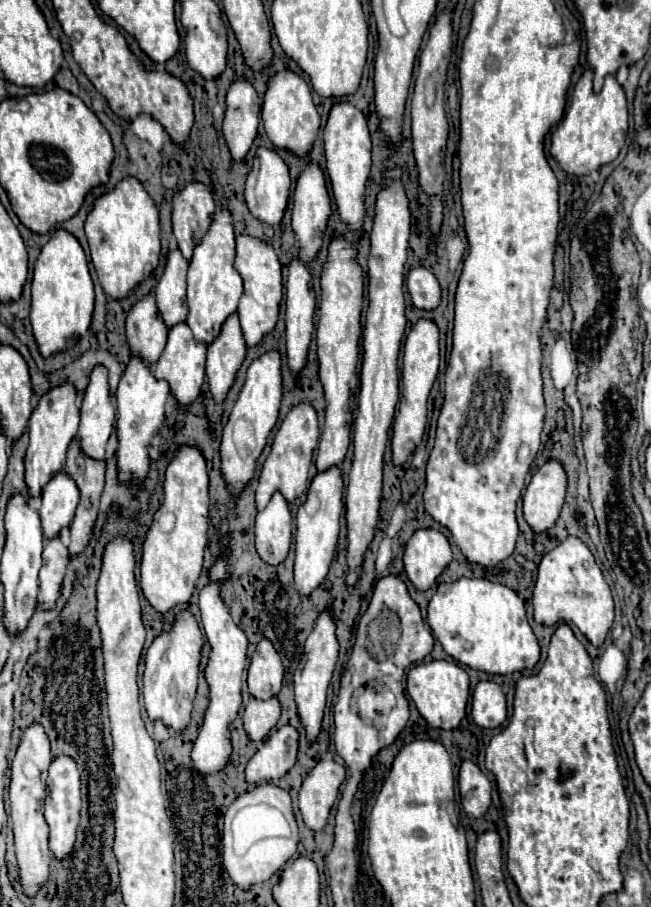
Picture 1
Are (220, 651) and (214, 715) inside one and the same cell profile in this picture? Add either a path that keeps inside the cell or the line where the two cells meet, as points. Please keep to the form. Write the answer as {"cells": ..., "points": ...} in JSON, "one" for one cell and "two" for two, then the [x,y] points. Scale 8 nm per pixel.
{"cells":"one","points":[[218,683]]}

